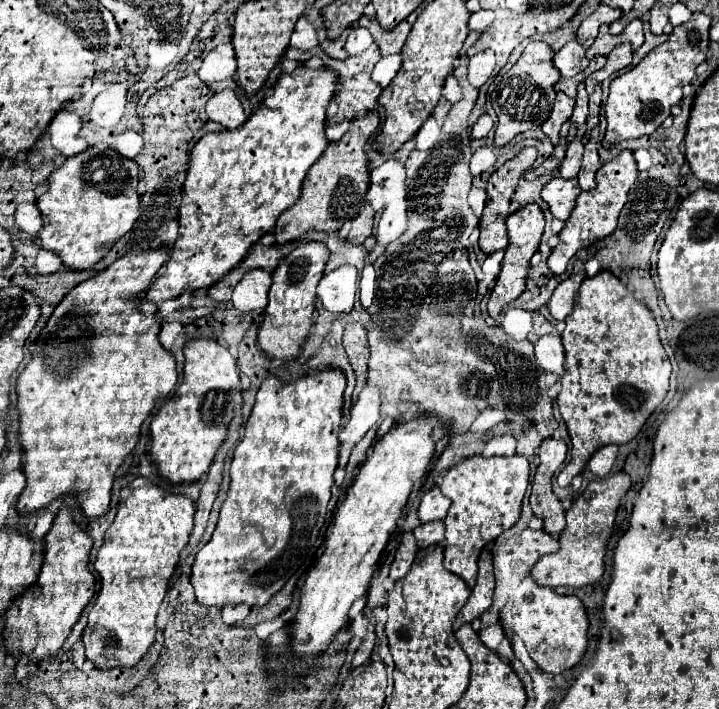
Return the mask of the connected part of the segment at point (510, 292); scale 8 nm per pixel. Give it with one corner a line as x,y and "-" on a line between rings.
524,205
506,219
506,227
508,227
510,243
508,243
508,249
506,249
506,255
504,255
504,261
502,261
502,271
496,279
496,287
490,293
490,301
488,301
488,315
492,319
496,319
502,313
502,309
510,301
518,299
522,295
522,291
526,289
526,273
528,273
528,267
530,267
530,257
536,253
542,231
544,231
544,215
542,215
538,205

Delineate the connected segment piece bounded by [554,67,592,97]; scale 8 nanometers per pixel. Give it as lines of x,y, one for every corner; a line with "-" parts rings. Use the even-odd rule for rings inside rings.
588,67
586,71
578,73
578,75
570,77
570,79
560,79
560,81
554,85
554,89
556,89
556,91
564,91
568,97
576,97
576,87
578,87
578,83
584,81
590,71
592,71
592,67

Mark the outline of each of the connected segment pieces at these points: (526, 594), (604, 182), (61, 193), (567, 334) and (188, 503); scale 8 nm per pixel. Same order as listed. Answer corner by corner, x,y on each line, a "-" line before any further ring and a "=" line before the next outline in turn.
526,577
512,597
512,623
522,637
530,657
546,673
562,673
572,669
588,647
588,617
582,601
576,595
558,595
554,589
540,587
532,577
=
622,151
618,157
614,157
610,163
602,165
596,173
596,189
592,191
582,191
576,199
576,205
570,213
570,219
566,221
564,229
560,231
560,243
552,249
550,257
548,257
548,267
554,275
562,275
566,271
568,261
574,257
576,251
592,245
598,239
604,239
606,235
610,235
616,225
618,225
618,215
622,211
622,207
626,205
628,199
628,191
634,185
634,181
638,179
638,169
636,169
636,161
632,151
=
90,147
74,157
68,157
62,167
52,171
48,183
48,193
36,201
44,219
44,227
40,229
38,239
42,249
54,251
70,269
94,267
110,251
110,247
134,227
136,219
140,217
140,195
136,193
138,165
136,161
126,159
116,151
98,151
96,147
=
600,271
594,277
586,277
582,281
574,303
574,311
566,317
562,343
566,349
566,363
564,375
560,379
562,389
558,393
558,407
572,439
572,451
570,461
558,473
558,485
568,487
572,479
582,473
594,451
610,443
628,443
638,435
642,425
648,421
648,417
660,405
668,391
672,365
658,339
658,325
650,309
644,303
640,303
632,295
632,291
610,271
=
144,477
134,479
128,487
120,491
120,505
114,523
106,531
104,545
98,551
94,569
100,575
100,593
88,615
88,627
82,633
82,643
86,647
86,659
90,659
98,669
112,667
132,667
136,665
148,647
154,643
156,615
168,591
170,577
180,559
180,551
188,543
188,535
194,527
194,503
186,495
172,495

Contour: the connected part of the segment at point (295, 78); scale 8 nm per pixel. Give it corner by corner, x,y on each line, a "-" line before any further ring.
300,65
290,75
278,79
274,93
264,99
260,109
240,129
206,133
194,145
178,211
180,233
172,247
170,261
160,269
156,281
146,291
146,301
160,303
180,297
186,291
212,287
246,257
248,249
258,243
264,233
272,231
278,215
298,201
308,169
320,159
328,145
324,137
326,107
336,89
334,81
336,75
328,69
308,69

